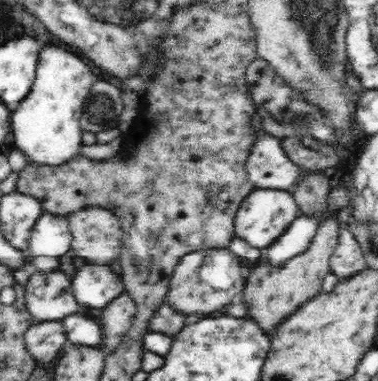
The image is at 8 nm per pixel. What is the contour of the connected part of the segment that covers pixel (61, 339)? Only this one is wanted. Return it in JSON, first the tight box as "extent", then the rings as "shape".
{"extent":[24,321,67,365],"shape":[[[62,321],[35,322],[24,334],[26,349],[39,365],[59,358],[67,340]]]}

